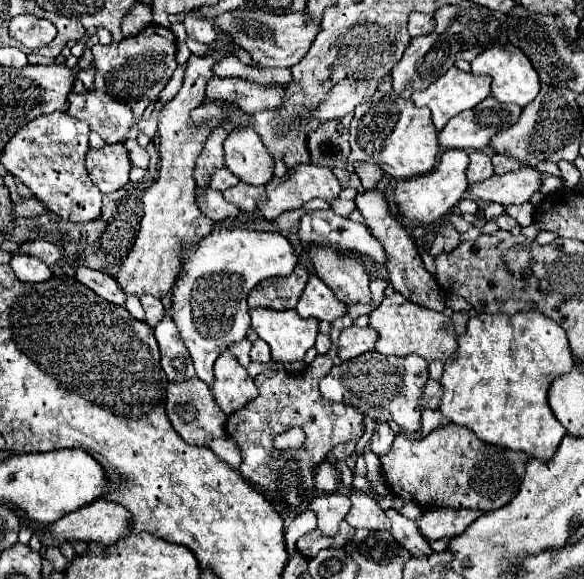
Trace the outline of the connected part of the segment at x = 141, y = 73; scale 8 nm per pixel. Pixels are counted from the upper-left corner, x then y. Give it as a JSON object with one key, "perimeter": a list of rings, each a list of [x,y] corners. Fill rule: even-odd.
{"perimeter":[[[155,24],[147,26],[137,36],[123,38],[117,44],[111,42],[109,46],[97,44],[91,50],[93,50],[93,66],[97,70],[95,88],[109,94],[111,98],[117,98],[119,102],[125,102],[133,110],[135,118],[141,118],[145,108],[159,98],[161,90],[167,86],[167,82],[171,80],[173,70],[177,68],[177,62],[175,62],[175,50],[177,50],[175,36],[173,36],[173,32],[169,28],[155,26]],[[113,58],[115,58],[115,62],[121,62],[123,72],[131,74],[135,82],[113,82]]]}

